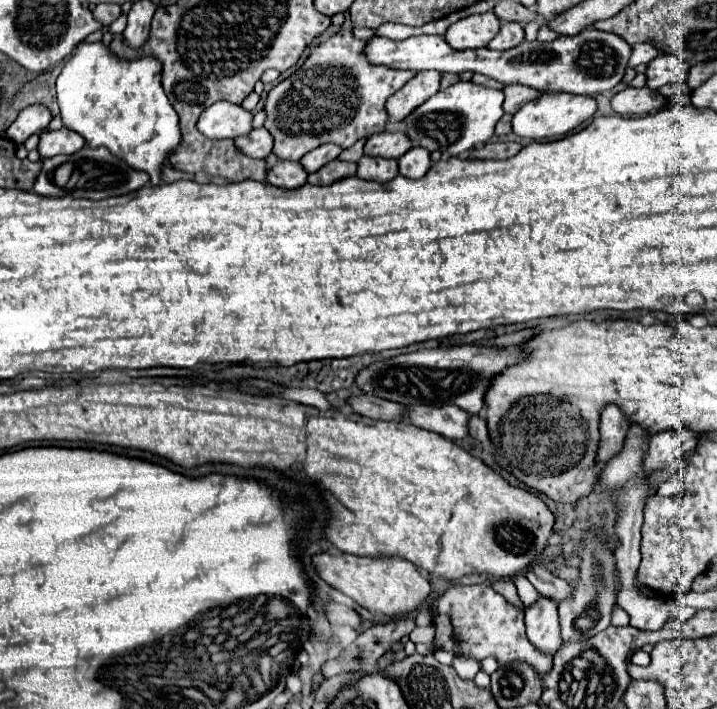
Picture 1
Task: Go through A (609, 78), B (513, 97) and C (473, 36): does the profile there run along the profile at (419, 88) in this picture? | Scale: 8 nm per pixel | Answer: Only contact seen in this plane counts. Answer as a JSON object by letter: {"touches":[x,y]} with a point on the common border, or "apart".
{"A":{"touches":[430,69]},"B":"apart","C":"apart"}

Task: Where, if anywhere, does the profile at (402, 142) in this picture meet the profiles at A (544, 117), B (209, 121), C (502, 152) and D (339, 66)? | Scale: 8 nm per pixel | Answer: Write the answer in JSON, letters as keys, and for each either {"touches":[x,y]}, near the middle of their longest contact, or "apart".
{"A":"apart","B":"apart","C":"apart","D":{"touches":[376,132]}}

